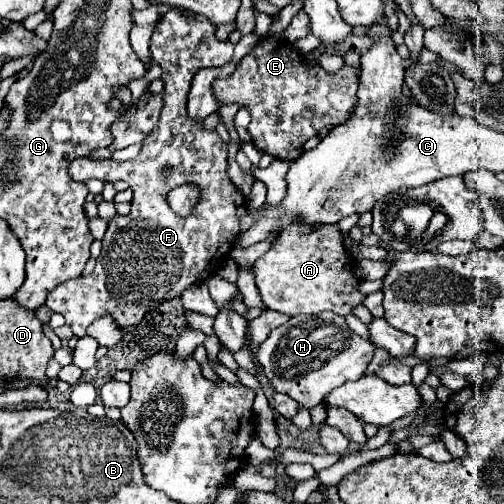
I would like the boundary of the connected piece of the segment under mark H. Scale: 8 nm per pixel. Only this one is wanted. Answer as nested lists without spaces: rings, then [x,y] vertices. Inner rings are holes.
[[[325,311],[323,315],[295,315],[291,317],[283,327],[277,327],[271,331],[269,339],[263,341],[255,353],[255,359],[263,371],[263,375],[271,381],[273,389],[277,393],[285,393],[291,399],[299,403],[299,409],[313,409],[319,403],[325,401],[325,395],[329,395],[335,387],[343,385],[345,381],[355,381],[365,375],[367,365],[373,359],[373,343],[361,339],[357,333],[353,333],[345,317]]]

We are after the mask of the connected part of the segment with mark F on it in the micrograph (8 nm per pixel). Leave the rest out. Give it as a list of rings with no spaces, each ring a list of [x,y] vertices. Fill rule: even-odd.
[[[169,9],[157,21],[151,37],[151,55],[153,55],[153,61],[161,65],[163,69],[161,79],[165,83],[165,91],[163,91],[165,105],[163,105],[163,115],[159,117],[159,125],[151,135],[147,135],[147,139],[143,141],[141,153],[131,161],[77,159],[69,167],[69,175],[74,181],[86,182],[89,179],[98,179],[102,182],[114,183],[123,180],[127,181],[129,187],[133,189],[131,211],[123,217],[109,219],[107,223],[109,227],[103,237],[103,251],[97,257],[97,265],[93,273],[87,277],[81,275],[81,277],[69,279],[57,285],[47,295],[45,305],[55,313],[61,313],[77,337],[85,337],[87,327],[95,319],[107,313],[115,317],[119,327],[137,325],[151,307],[179,297],[189,285],[201,281],[201,273],[203,273],[203,281],[209,275],[217,273],[219,267],[229,257],[235,237],[239,235],[239,215],[247,209],[247,201],[227,175],[227,145],[221,143],[221,137],[217,131],[207,131],[203,127],[203,121],[193,121],[187,115],[187,95],[189,95],[189,85],[193,75],[203,67],[221,67],[223,63],[229,63],[233,59],[233,43],[219,41],[215,31],[217,27],[205,15],[187,17],[179,9]],[[179,183],[197,183],[199,187],[199,203],[187,217],[173,213],[171,207],[167,205],[167,193],[175,189]]]

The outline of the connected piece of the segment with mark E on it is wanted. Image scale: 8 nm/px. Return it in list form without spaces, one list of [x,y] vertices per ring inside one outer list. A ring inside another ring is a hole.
[[[261,37],[261,41],[253,47],[251,53],[247,53],[235,67],[235,71],[225,77],[217,79],[213,83],[215,97],[221,105],[225,103],[241,103],[251,113],[251,123],[247,127],[251,135],[251,143],[281,161],[295,161],[303,153],[303,143],[317,135],[323,127],[337,127],[341,123],[347,123],[355,111],[357,105],[357,89],[359,89],[359,71],[361,67],[343,65],[339,73],[327,73],[319,65],[309,65],[305,57],[283,37]]]

